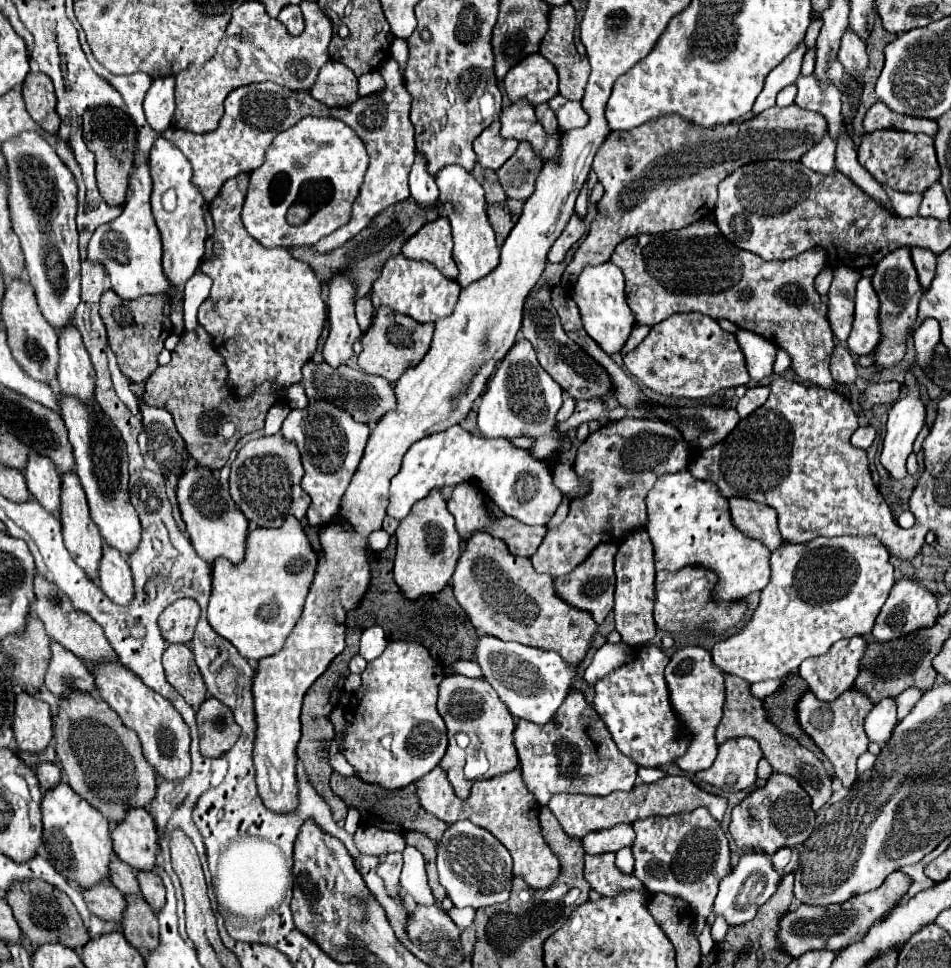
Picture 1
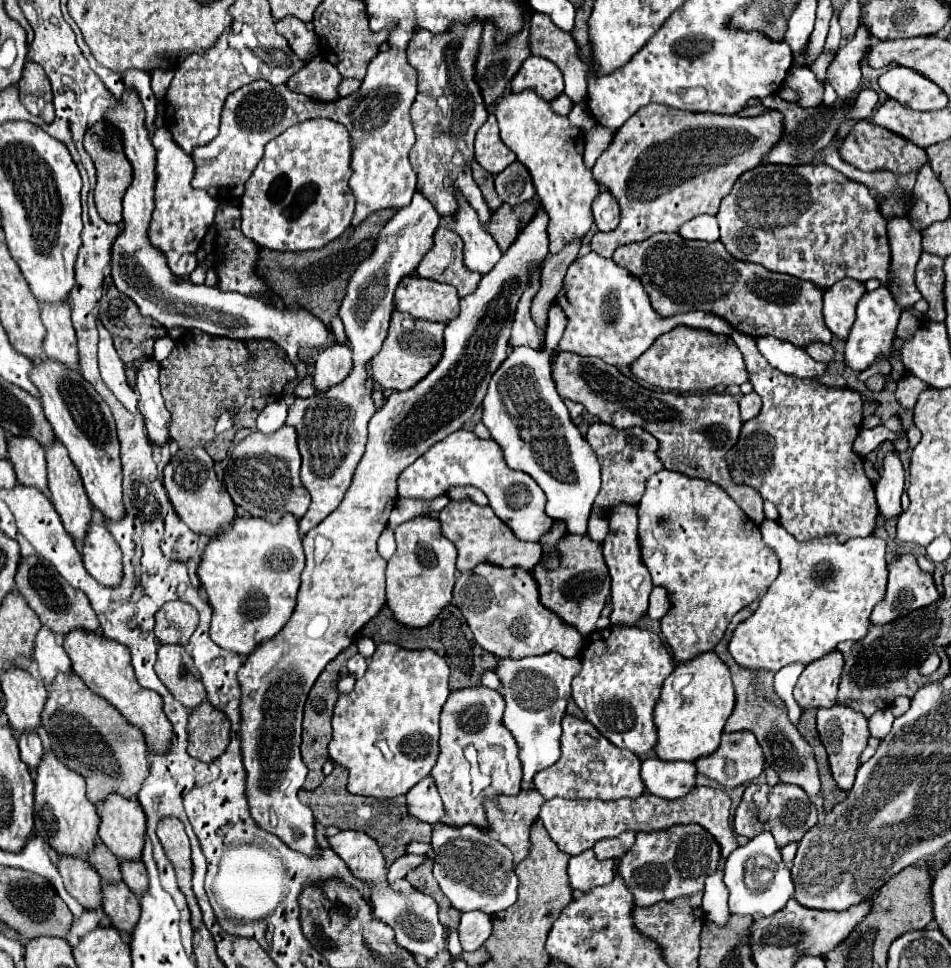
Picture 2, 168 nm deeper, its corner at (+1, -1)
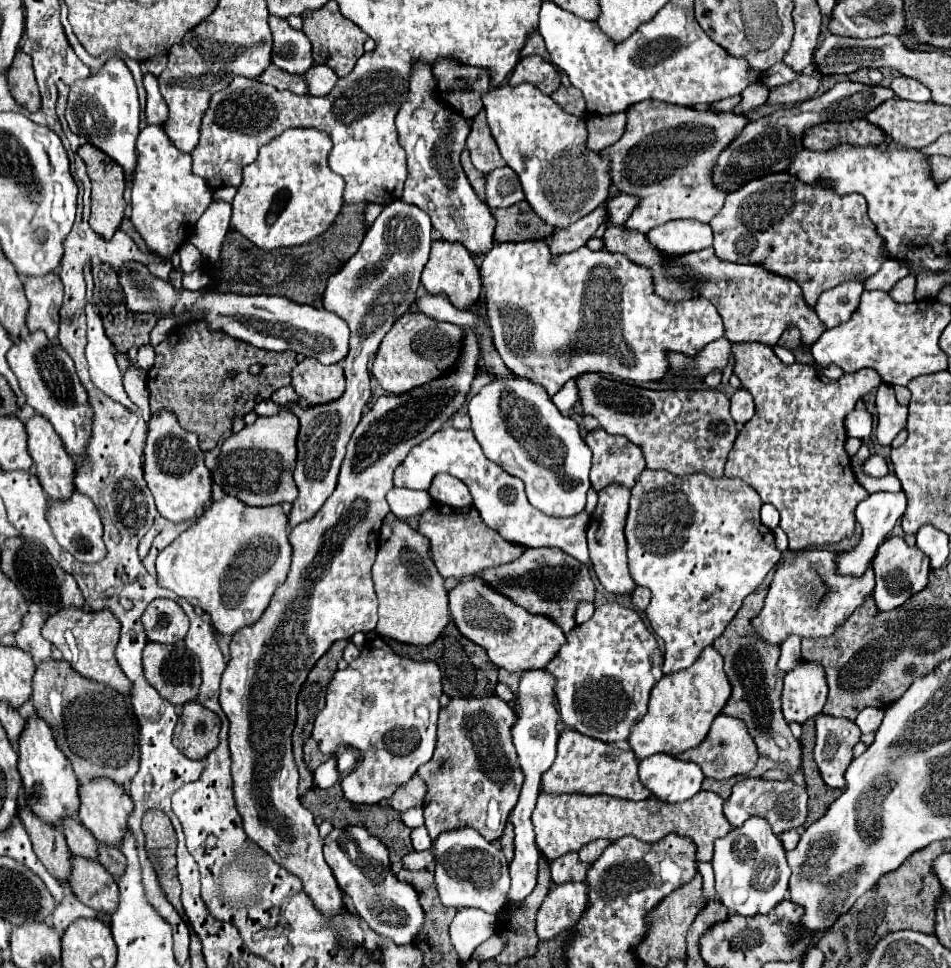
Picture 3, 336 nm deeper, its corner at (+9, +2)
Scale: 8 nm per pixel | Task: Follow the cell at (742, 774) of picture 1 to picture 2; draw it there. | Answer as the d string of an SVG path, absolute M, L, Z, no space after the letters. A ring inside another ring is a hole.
M739 731L723 733L719 749L697 759L695 765L701 775L707 775L725 787L737 787L757 779L765 759L755 735L751 731Z

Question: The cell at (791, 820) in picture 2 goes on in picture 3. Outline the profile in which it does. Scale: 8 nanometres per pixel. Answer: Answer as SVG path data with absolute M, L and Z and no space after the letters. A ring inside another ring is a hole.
M747 778L747 780L739 780L733 786L733 792L725 802L723 812L733 828L739 828L751 816L761 816L771 824L775 836L779 836L787 830L803 828L803 822L807 818L807 792L803 786L795 784L793 780L771 782L763 778Z

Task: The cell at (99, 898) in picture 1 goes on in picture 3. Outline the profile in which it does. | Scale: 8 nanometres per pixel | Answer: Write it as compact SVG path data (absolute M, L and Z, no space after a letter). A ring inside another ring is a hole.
M29 808L19 810L19 818L21 818L25 830L29 832L31 842L33 842L33 850L39 856L39 860L43 862L43 866L59 882L69 884L73 858L71 858L71 852L67 848L63 832L59 828L53 828L51 824L37 820L37 816Z

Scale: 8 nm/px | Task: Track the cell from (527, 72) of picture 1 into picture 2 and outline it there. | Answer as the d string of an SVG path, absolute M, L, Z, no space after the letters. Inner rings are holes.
M527 57L527 61L521 65L519 73L511 81L511 89L515 93L523 89L533 89L543 99L553 101L563 93L563 75L561 71L543 57Z

